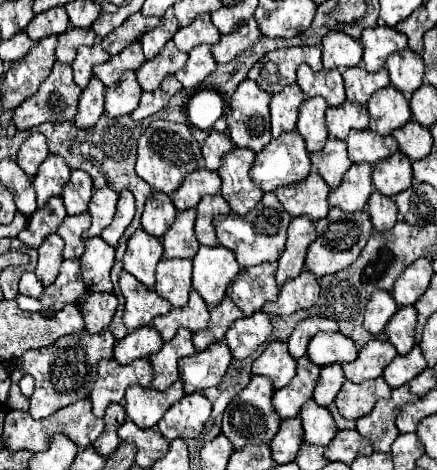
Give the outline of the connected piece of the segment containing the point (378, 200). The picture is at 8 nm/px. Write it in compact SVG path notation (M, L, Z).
M377 190L371 194L371 198L367 202L367 212L371 214L373 226L379 232L391 230L397 222L397 206L395 206L393 198L387 198Z

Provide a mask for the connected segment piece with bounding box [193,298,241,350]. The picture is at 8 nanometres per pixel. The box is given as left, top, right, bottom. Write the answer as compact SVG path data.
M225 298L225 302L219 302L215 308L211 308L211 320L205 330L199 330L193 334L193 344L197 350L207 348L207 344L213 344L215 340L223 340L229 324L233 324L239 316L239 308Z

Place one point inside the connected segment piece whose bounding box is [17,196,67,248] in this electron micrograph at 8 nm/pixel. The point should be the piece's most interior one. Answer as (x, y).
(46, 220)

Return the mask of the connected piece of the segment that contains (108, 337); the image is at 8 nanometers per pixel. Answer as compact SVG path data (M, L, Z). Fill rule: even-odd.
M79 330L75 334L63 336L55 340L53 344L41 348L41 350L29 350L21 356L21 360L5 362L5 366L13 372L15 368L21 368L25 374L31 374L35 378L35 394L31 396L29 414L35 420L43 420L57 412L59 408L73 404L75 400L87 398L91 394L91 384L95 382L95 368L97 362L103 358L113 358L113 346L115 338L109 330L89 334L87 330Z

